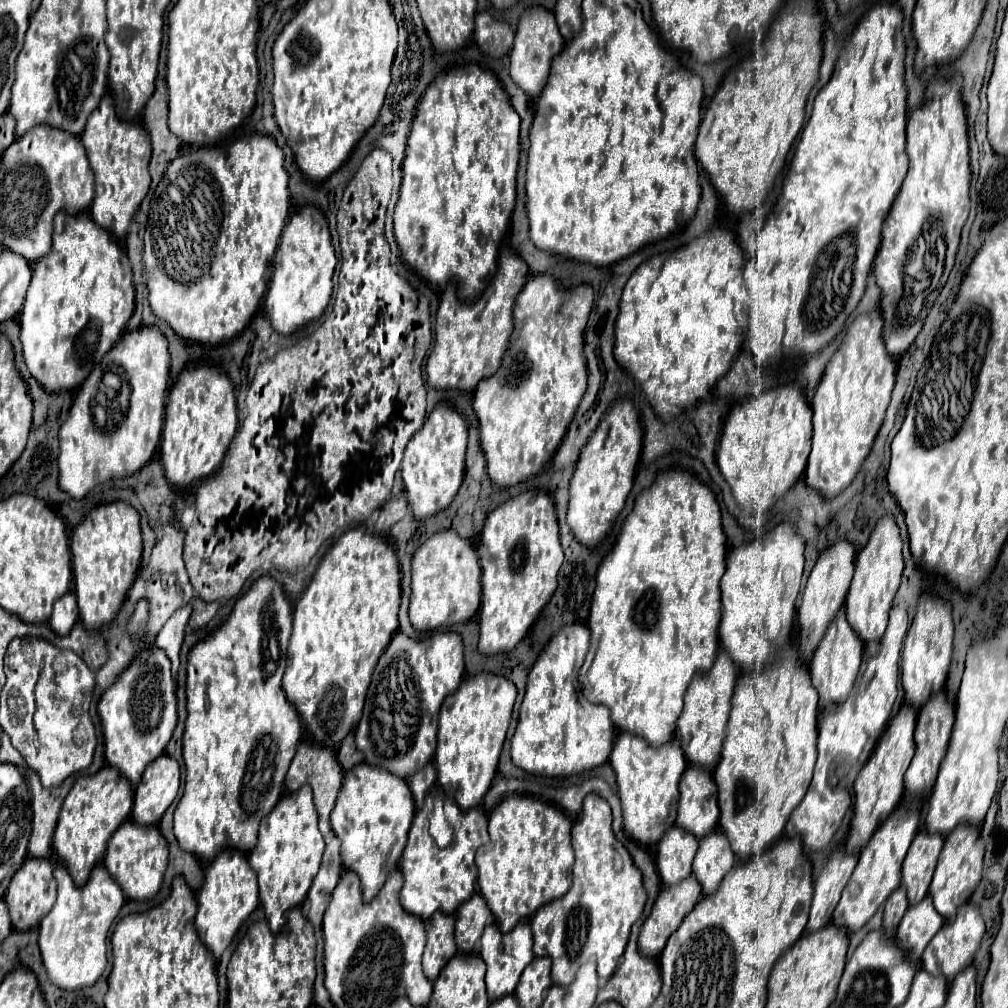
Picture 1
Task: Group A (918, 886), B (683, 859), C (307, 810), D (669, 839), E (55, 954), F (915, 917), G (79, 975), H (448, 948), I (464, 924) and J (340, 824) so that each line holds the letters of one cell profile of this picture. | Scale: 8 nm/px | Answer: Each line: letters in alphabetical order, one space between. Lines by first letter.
A
B D
C
E G
F
H
I
J

